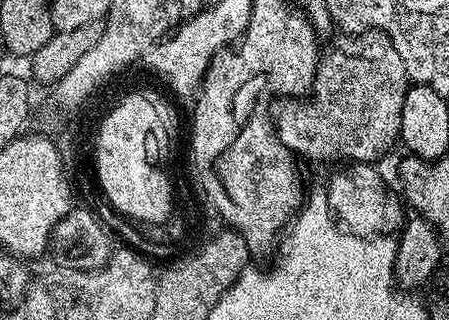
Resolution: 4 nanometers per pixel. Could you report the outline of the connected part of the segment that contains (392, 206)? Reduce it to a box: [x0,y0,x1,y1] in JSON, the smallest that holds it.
[326,162,405,236]

